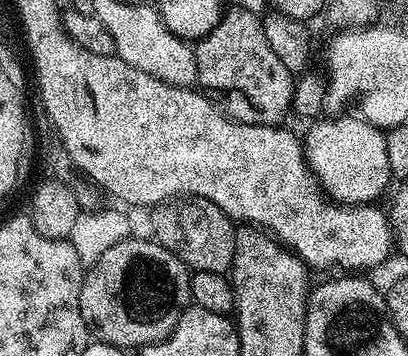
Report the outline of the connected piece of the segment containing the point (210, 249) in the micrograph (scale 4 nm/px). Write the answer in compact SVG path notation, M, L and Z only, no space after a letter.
M195 198L191 202L173 200L159 204L151 216L154 239L171 250L186 267L194 271L226 273L231 267L236 248L236 231L229 227L230 219L209 199Z

